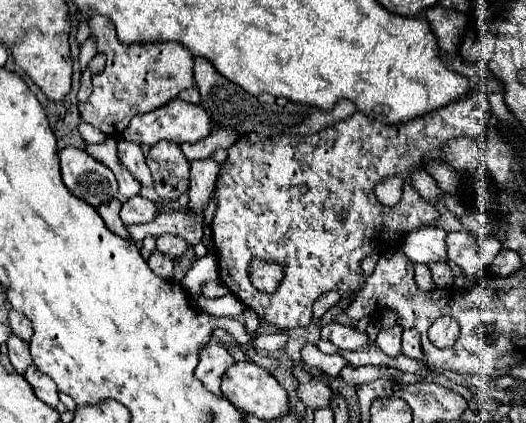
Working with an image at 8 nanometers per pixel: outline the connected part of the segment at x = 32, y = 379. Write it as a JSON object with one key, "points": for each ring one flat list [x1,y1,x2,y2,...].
{"points":[[29,366,25,372,25,380,31,384,33,392,37,394,37,398,41,398,45,404,49,406,57,406,59,404,59,394,57,394,57,386,53,384,53,380,49,376,45,376,43,372,39,372,35,366]]}

